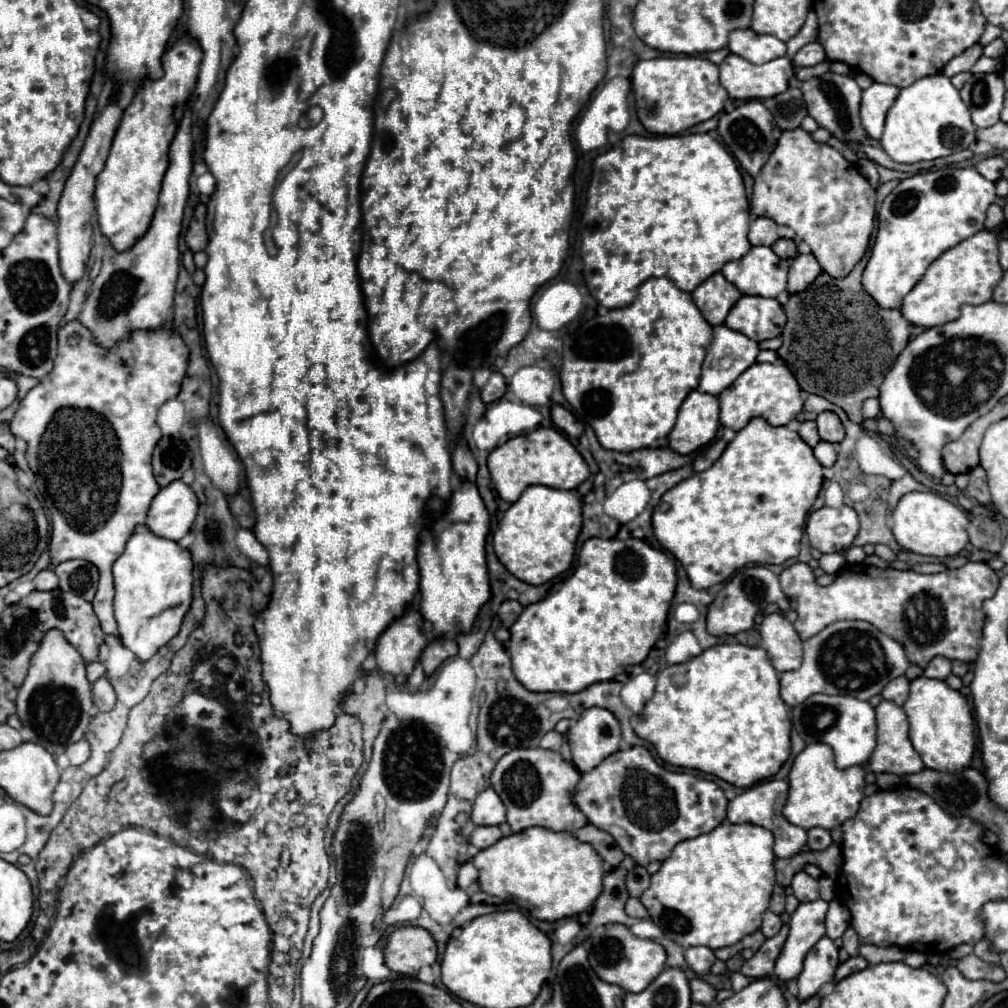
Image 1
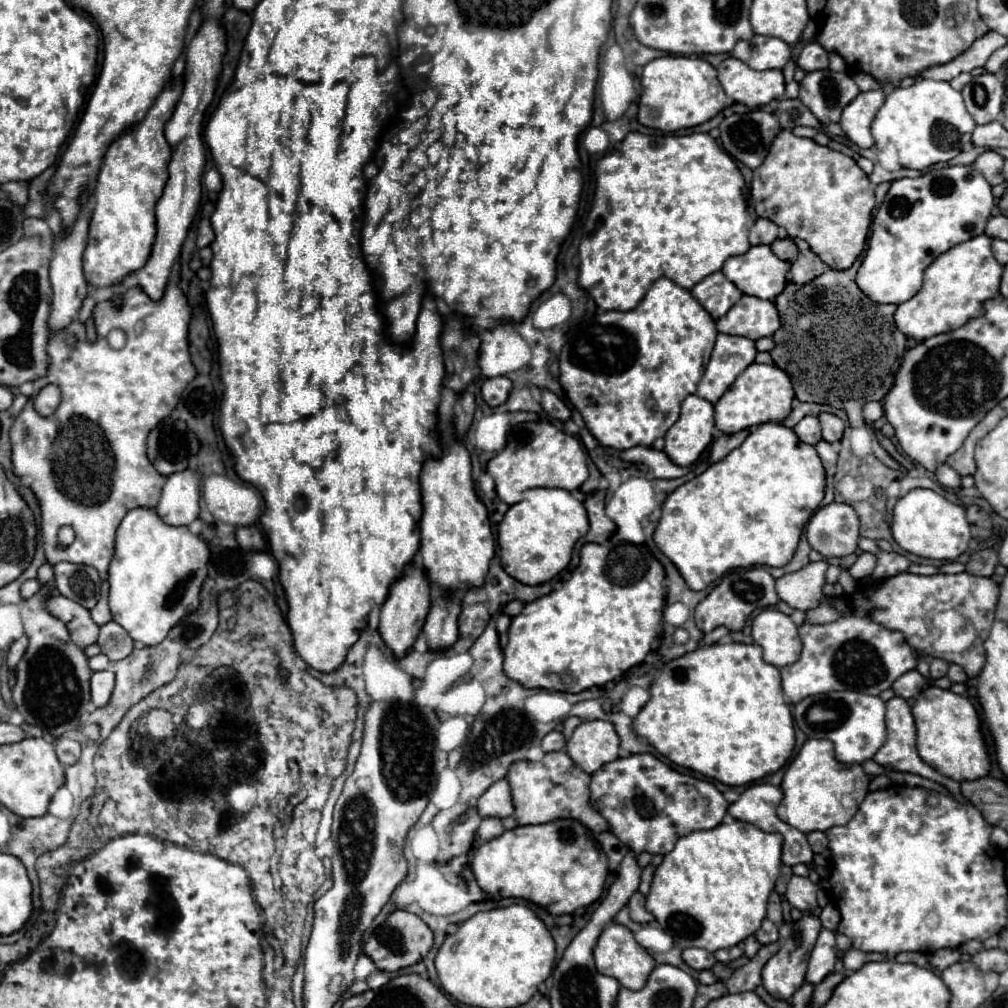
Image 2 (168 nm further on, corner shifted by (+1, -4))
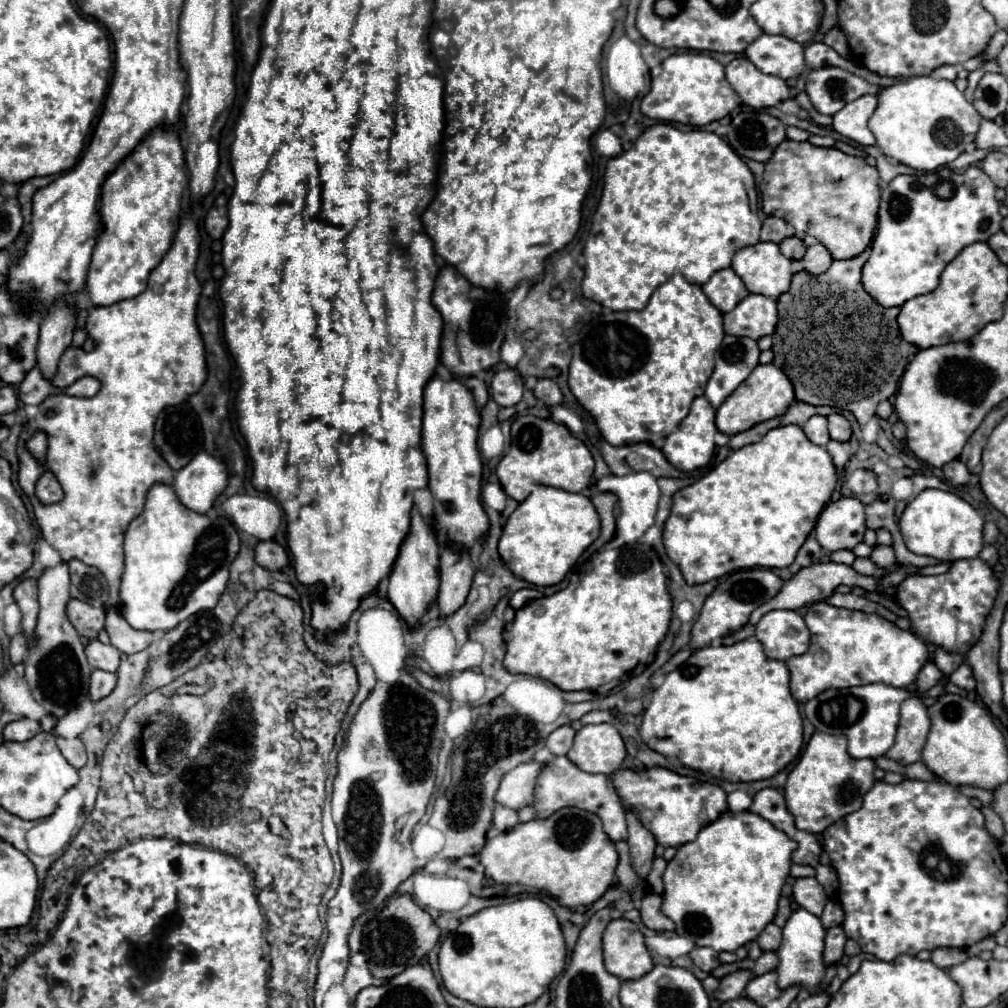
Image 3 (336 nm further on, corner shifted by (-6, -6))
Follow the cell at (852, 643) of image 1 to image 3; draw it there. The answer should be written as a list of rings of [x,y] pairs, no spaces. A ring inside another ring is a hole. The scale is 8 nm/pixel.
[[[816,602],[808,608],[804,618],[812,634],[810,648],[800,656],[792,656],[792,660],[786,660],[792,676],[792,696],[802,704],[828,688],[852,688],[872,682],[908,688],[916,680],[920,668],[930,660],[926,644],[916,634],[898,628],[894,622],[878,614]]]

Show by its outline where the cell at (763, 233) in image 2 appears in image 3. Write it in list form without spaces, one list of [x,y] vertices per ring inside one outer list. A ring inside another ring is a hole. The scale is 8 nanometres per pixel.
[[[768,216],[762,224],[762,234],[760,240],[768,240],[768,242],[776,242],[780,244],[784,238],[788,238],[795,234],[794,228],[790,224],[786,224],[784,220],[776,218],[776,216]]]

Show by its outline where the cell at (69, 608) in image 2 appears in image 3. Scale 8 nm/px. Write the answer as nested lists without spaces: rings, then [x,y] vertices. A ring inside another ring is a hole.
[[[72,598],[66,612],[76,632],[84,638],[96,638],[98,632],[104,628],[104,608],[94,608],[82,600]]]

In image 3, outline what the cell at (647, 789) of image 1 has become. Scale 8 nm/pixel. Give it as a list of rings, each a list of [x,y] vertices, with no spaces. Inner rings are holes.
[[[666,768],[618,770],[612,774],[612,782],[624,808],[636,812],[642,824],[654,834],[656,842],[664,846],[678,848],[686,842],[692,842],[704,826],[712,824],[728,808],[726,792],[720,786],[678,776]]]

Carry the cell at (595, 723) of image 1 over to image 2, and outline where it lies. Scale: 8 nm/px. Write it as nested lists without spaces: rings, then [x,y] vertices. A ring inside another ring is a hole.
[[[607,720],[581,722],[567,742],[567,754],[575,766],[593,774],[619,756],[619,736]]]

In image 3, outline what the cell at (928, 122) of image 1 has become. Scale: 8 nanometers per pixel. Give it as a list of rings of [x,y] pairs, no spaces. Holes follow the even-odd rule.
[[[916,76],[878,92],[878,106],[870,118],[870,130],[884,156],[894,158],[914,170],[932,172],[974,144],[982,116],[950,80]]]

